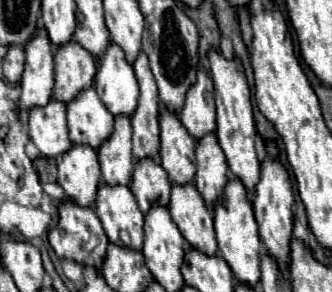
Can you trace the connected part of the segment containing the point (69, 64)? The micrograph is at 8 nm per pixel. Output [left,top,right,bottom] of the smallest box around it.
[55,41,97,103]

